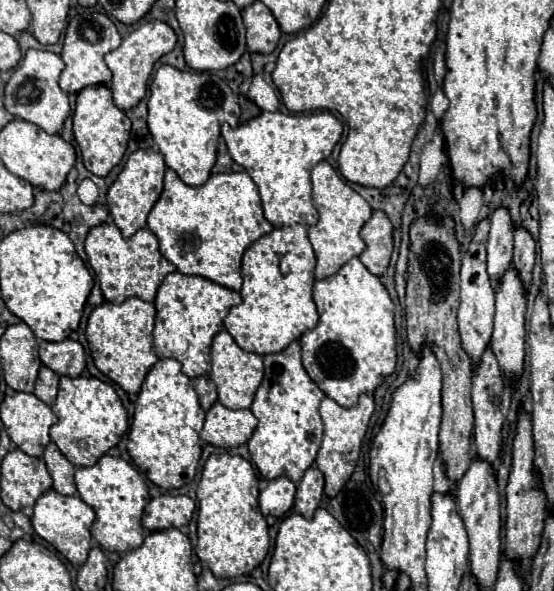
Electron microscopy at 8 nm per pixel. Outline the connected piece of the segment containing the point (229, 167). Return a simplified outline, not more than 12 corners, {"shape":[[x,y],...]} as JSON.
{"shape":[[220,144],[214,172],[240,172],[242,166],[230,158]]}

